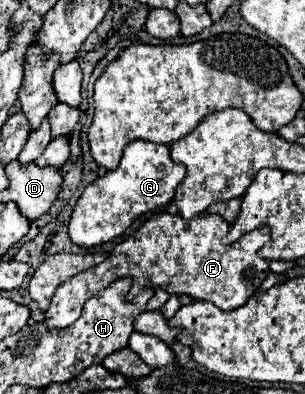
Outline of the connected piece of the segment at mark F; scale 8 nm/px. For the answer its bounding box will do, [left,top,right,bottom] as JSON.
[44,212,270,330]

